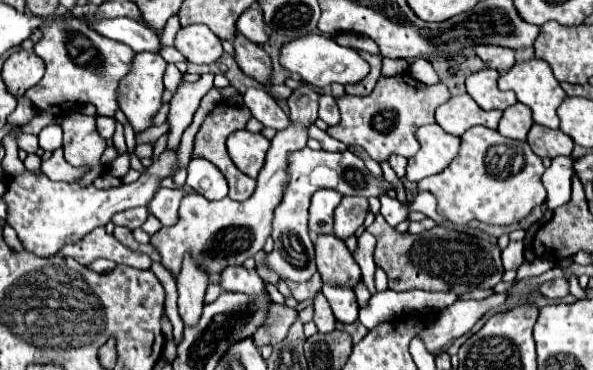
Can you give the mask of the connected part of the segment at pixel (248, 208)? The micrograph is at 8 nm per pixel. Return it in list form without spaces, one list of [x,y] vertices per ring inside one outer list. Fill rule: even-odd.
[[[300,86],[288,98],[290,118],[292,124],[272,138],[272,146],[266,154],[266,164],[260,170],[256,192],[246,202],[234,202],[228,196],[218,202],[208,202],[204,196],[192,192],[182,198],[180,204],[180,220],[170,228],[160,228],[152,236],[152,246],[158,248],[162,256],[162,264],[174,276],[180,272],[182,258],[186,250],[192,252],[194,260],[198,260],[212,280],[226,268],[226,266],[240,266],[246,258],[260,252],[266,244],[266,238],[272,232],[272,216],[276,204],[284,198],[284,188],[288,186],[288,152],[302,150],[308,140],[308,126],[312,126],[318,118],[318,94],[312,92],[308,86]]]

